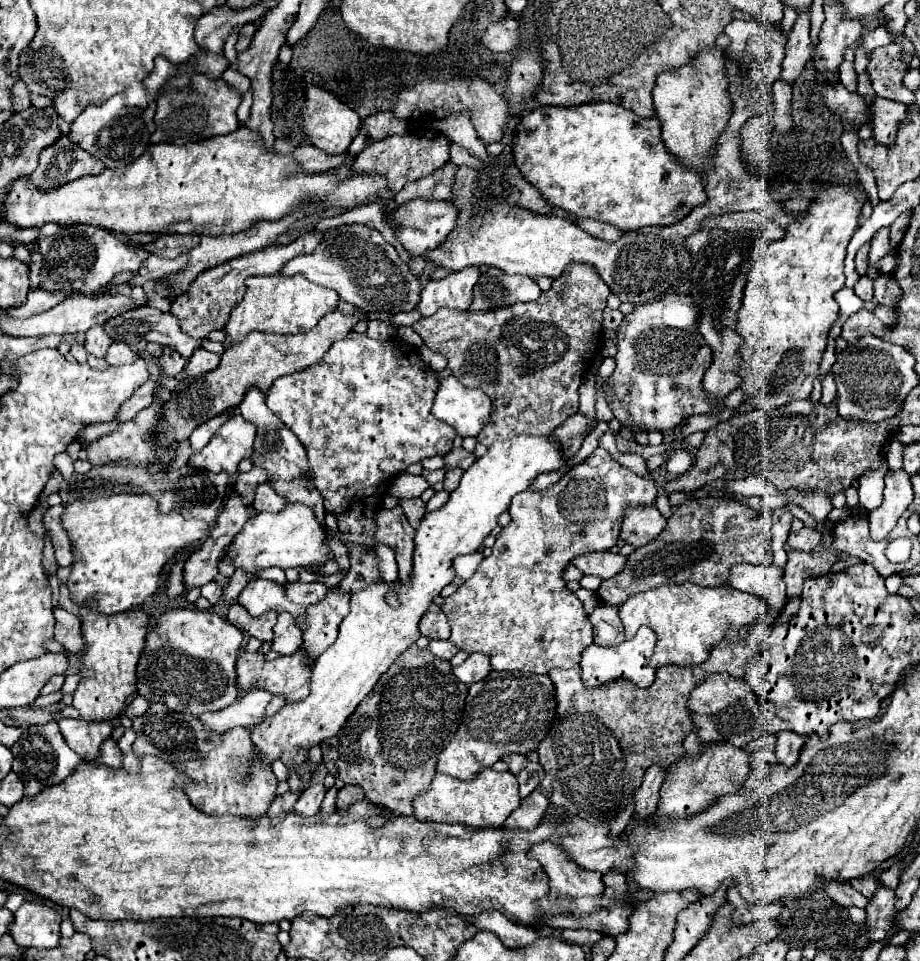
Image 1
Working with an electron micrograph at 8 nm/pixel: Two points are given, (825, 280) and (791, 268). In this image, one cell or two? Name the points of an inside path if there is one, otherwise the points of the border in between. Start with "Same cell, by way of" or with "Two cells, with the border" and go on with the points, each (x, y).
Same cell, by way of (806, 287)

